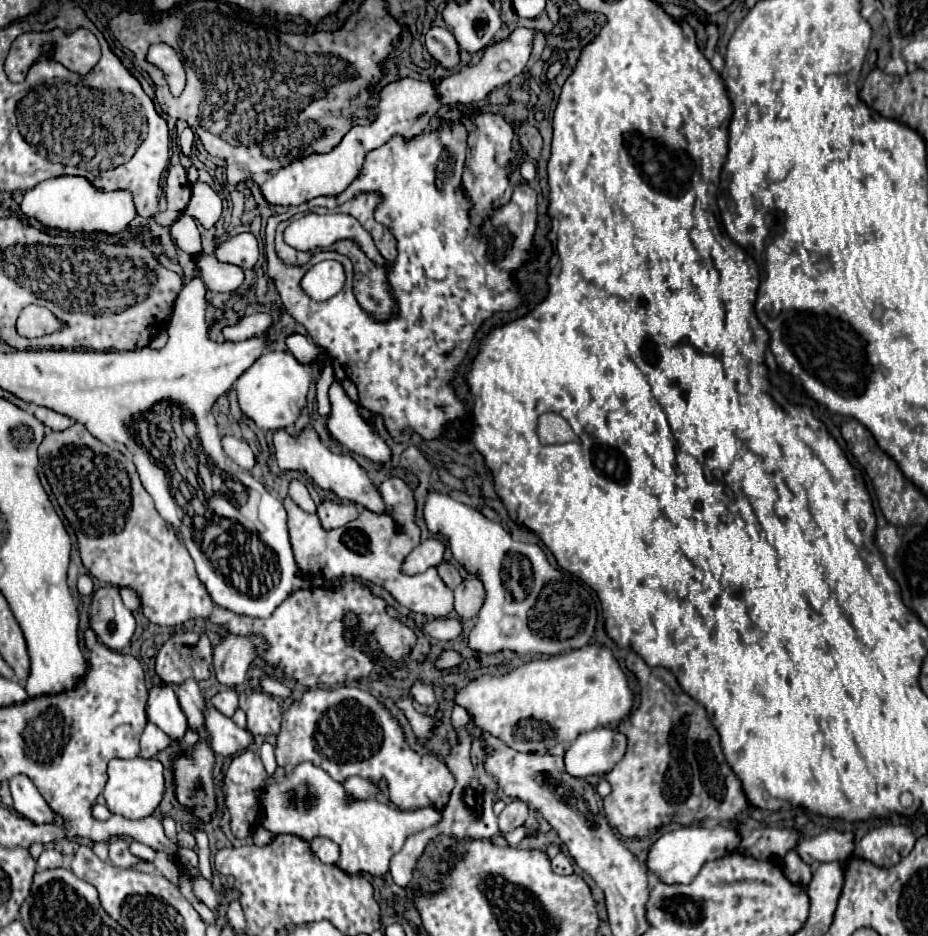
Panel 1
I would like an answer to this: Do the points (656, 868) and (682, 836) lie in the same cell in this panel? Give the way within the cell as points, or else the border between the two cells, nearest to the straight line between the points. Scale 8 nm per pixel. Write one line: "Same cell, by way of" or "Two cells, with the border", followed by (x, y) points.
Same cell, by way of (667, 852)

